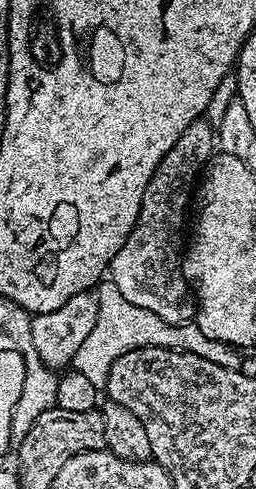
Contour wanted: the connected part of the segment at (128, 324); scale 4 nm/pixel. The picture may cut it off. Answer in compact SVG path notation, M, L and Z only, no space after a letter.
M101 283L94 295L98 302L98 319L94 321L94 330L90 330L86 342L82 342L82 347L78 349L78 354L74 354L71 367L85 376L95 388L104 390L108 387L110 366L115 360L135 348L153 347L154 317L146 310L134 306L134 302L126 302L126 298L122 298L122 294L118 294L111 283Z

